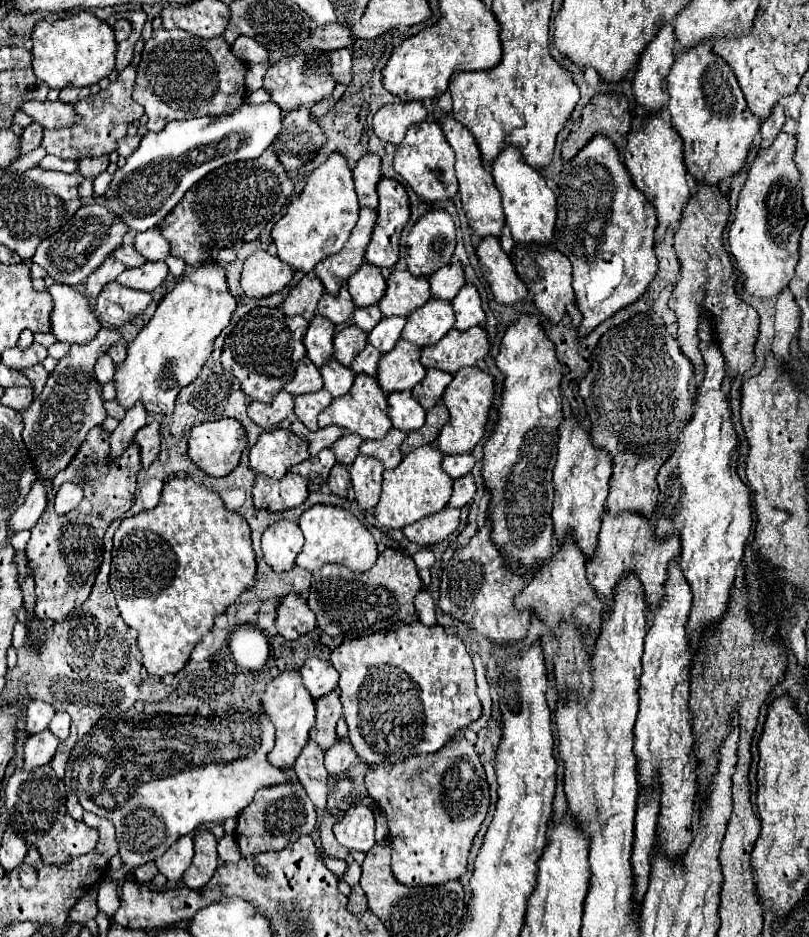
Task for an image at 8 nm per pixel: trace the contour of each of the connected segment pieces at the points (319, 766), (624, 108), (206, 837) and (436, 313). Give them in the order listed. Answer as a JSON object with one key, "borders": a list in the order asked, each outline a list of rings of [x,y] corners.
{"borders":[[[[309,741],[307,747],[301,751],[299,759],[295,761],[293,767],[299,783],[305,787],[305,791],[309,793],[309,799],[313,801],[313,805],[317,809],[325,809],[327,805],[327,769],[323,765],[323,751],[317,747],[317,743]]],[[[595,95],[583,109],[575,131],[563,141],[563,161],[575,159],[577,151],[597,135],[605,135],[623,155],[631,127],[629,105],[623,95]]],[[[205,827],[193,831],[195,857],[183,875],[183,883],[191,889],[201,889],[217,869],[217,839]]],[[[429,299],[423,307],[407,317],[407,325],[401,331],[401,339],[425,347],[437,343],[455,323],[453,307],[449,301]]]]}

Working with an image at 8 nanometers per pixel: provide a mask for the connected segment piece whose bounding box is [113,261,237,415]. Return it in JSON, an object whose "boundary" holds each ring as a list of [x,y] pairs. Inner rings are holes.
{"boundary":[[[207,261],[185,273],[163,297],[151,321],[127,347],[127,359],[115,371],[117,401],[131,409],[141,401],[149,415],[173,415],[177,393],[197,379],[203,363],[211,355],[215,337],[229,325],[237,303],[229,295],[225,271]]]}

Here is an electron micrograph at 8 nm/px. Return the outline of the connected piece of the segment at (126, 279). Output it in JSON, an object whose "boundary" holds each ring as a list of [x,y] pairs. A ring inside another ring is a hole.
{"boundary":[[[157,261],[157,263],[145,263],[139,269],[127,269],[125,273],[119,275],[119,283],[137,291],[147,291],[153,293],[159,285],[163,285],[163,281],[169,275],[169,267],[165,261]]]}

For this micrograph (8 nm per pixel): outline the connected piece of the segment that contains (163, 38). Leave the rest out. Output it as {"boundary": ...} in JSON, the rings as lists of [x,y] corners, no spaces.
{"boundary":[[[157,29],[153,31],[153,37],[145,43],[143,57],[137,67],[137,83],[133,89],[133,99],[145,107],[145,113],[149,117],[147,127],[151,131],[161,131],[169,121],[175,119],[191,119],[203,115],[229,115],[243,103],[247,95],[245,67],[247,65],[241,59],[231,55],[231,45],[223,37],[205,41],[181,29],[173,29],[173,31]]]}

